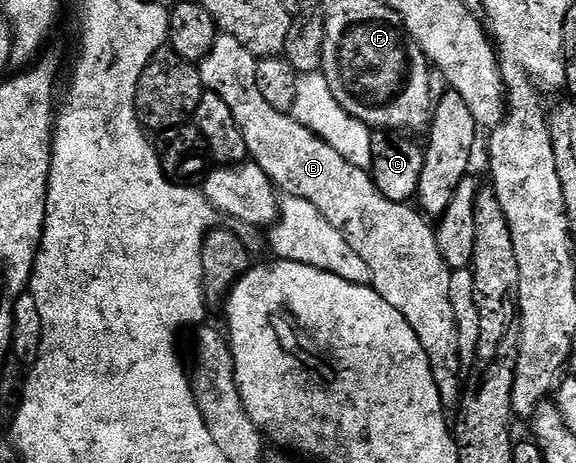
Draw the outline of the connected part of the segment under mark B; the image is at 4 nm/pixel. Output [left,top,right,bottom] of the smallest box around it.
[198,34,462,409]

